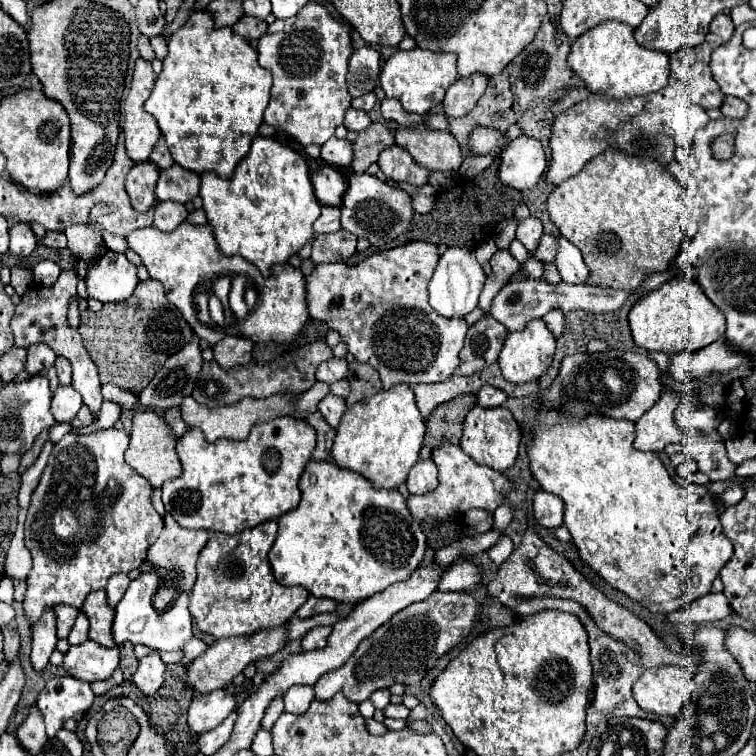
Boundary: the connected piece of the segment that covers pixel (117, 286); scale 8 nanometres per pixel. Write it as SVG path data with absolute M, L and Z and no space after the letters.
M107 252L87 274L89 296L101 302L123 302L139 284L137 266L125 254Z

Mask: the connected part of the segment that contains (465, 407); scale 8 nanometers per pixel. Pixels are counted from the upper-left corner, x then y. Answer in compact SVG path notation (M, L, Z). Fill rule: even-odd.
M461 394L441 406L437 406L429 418L425 420L427 424L427 434L425 434L425 444L435 450L441 442L453 442L457 444L461 438L463 430L463 420L467 412L477 404L477 398L473 394Z

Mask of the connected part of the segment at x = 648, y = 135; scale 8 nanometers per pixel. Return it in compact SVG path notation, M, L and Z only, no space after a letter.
M717 14L715 20L709 26L709 32L707 32L707 38L705 38L703 44L671 54L669 84L661 92L655 92L653 96L637 96L637 100L617 100L617 104L613 104L611 100L597 100L597 96L589 96L589 98L581 100L581 104L575 104L573 108L569 108L561 116L557 116L557 120L553 124L551 138L549 138L551 166L545 174L547 186L555 188L561 182L565 182L569 176L575 176L591 158L603 154L607 148L615 148L615 150L619 150L623 154L629 154L629 156L649 158L649 160L655 160L655 162L667 166L675 158L673 156L673 152L675 152L675 130L671 126L673 114L679 114L683 108L687 108L687 104L697 104L697 106L703 106L703 108L719 108L721 106L723 94L719 90L719 84L711 76L709 56L717 46L721 46L721 42L727 42L731 38L731 34L733 34L731 18L727 14Z

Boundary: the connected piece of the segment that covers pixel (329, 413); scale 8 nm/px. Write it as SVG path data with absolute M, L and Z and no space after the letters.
M329 394L325 396L321 402L319 402L319 412L323 414L323 418L329 422L329 426L337 428L339 426L339 420L343 416L343 412L347 410L345 406L345 400L335 396L335 394Z

